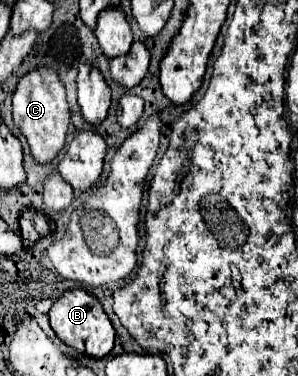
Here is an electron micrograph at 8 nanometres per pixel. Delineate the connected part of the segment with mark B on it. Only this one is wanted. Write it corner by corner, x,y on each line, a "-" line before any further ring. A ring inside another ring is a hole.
69,290
63,294
63,298
59,298
59,302
51,308
49,312
49,318
51,318
51,328
55,330
57,338
81,352
81,354
87,354
95,360
99,358
105,358
111,350
113,350
113,340
115,340
115,330
107,318
107,314
103,312
99,300
95,296
91,296
89,292
85,290

